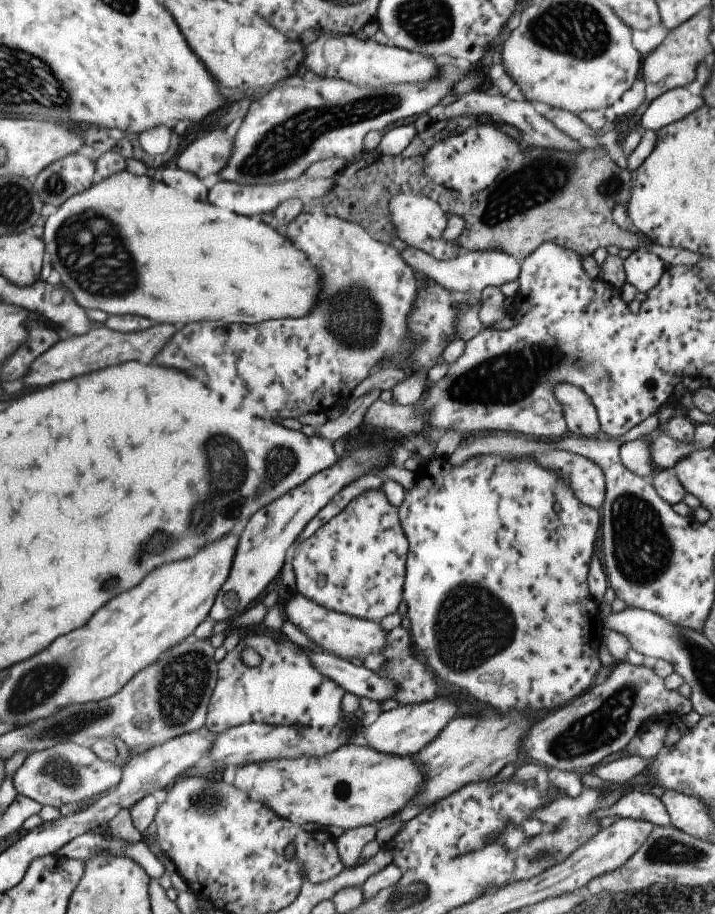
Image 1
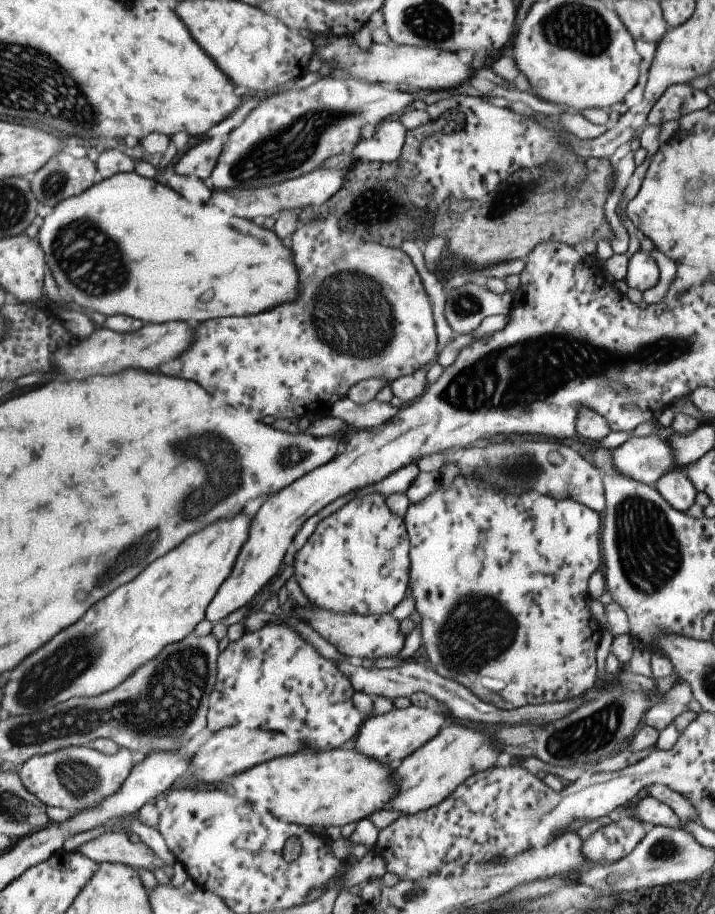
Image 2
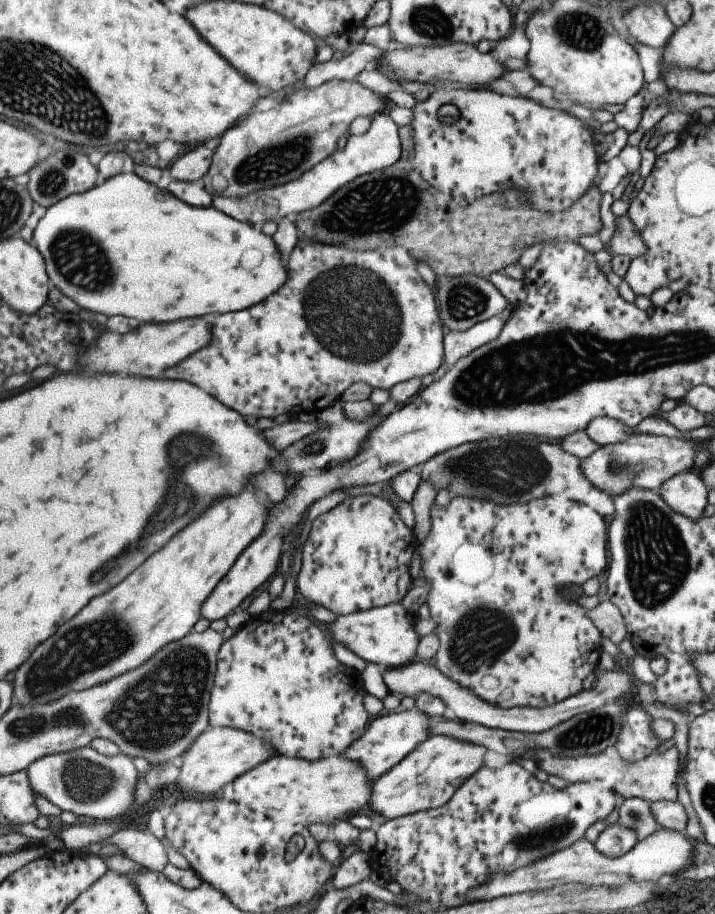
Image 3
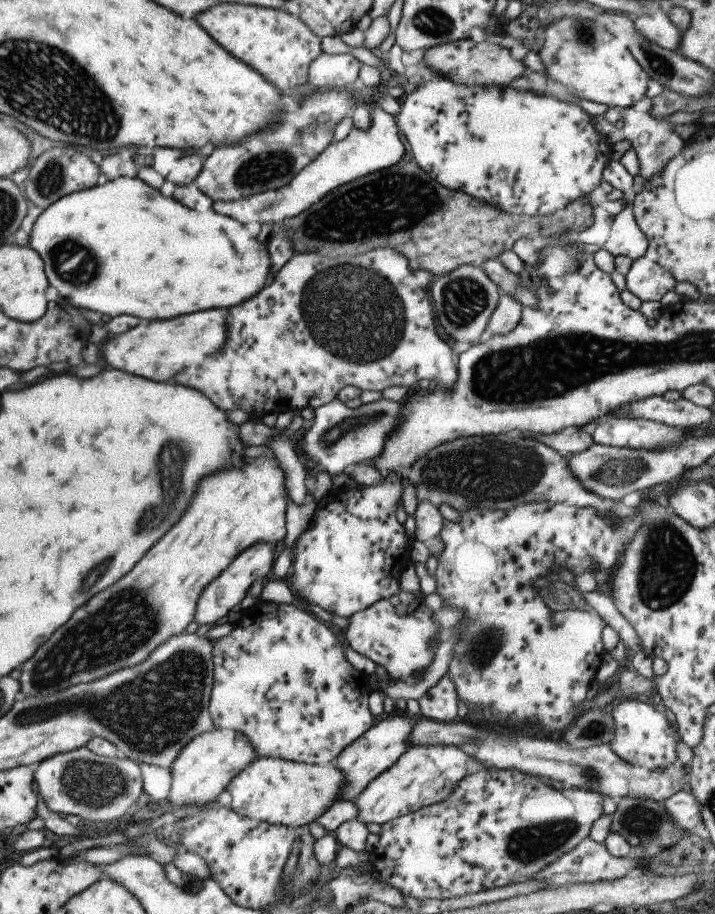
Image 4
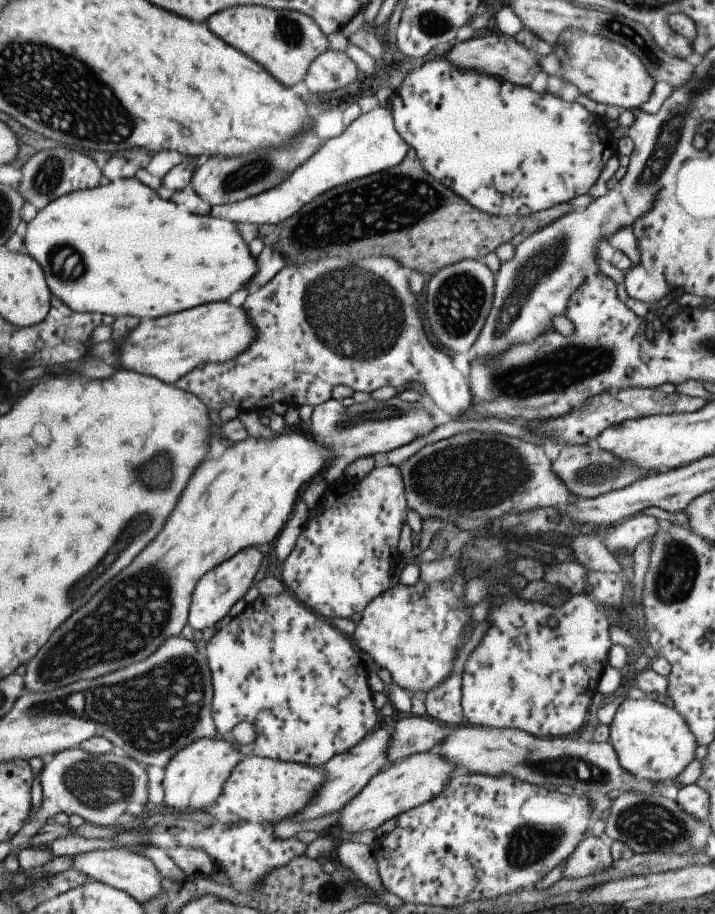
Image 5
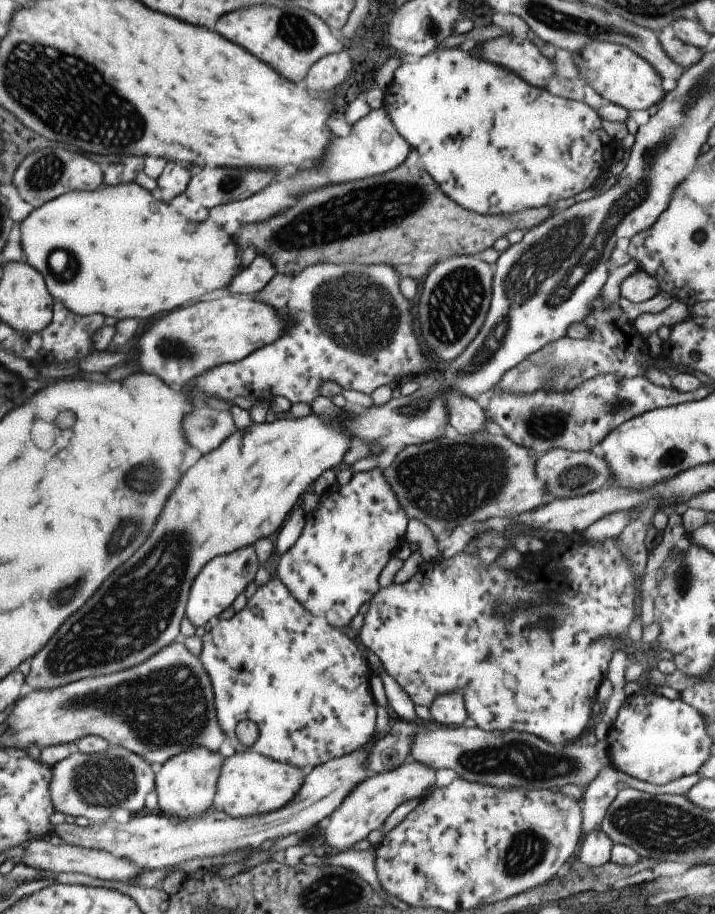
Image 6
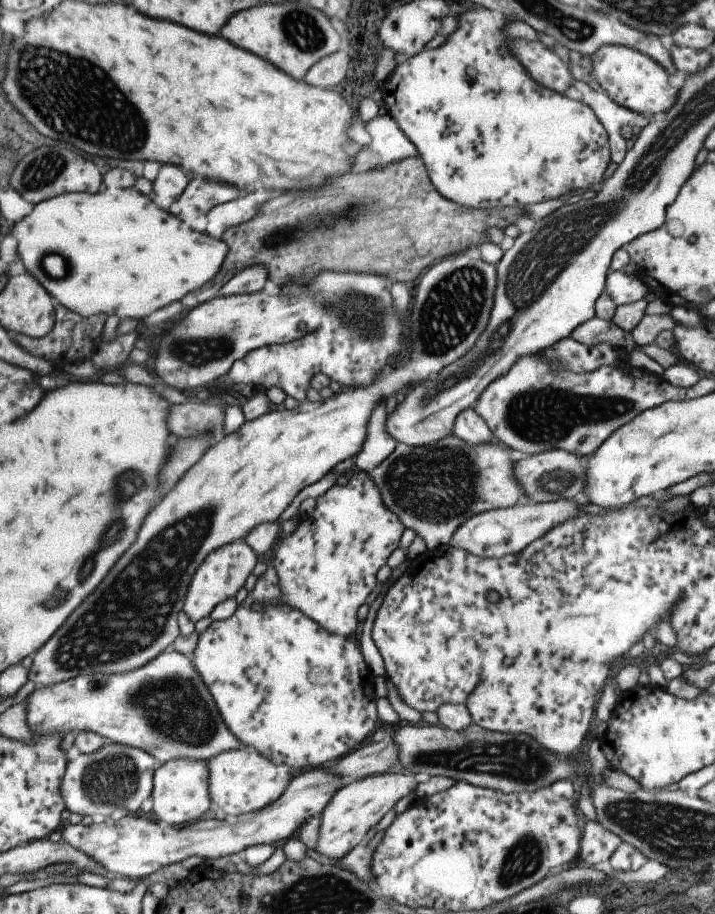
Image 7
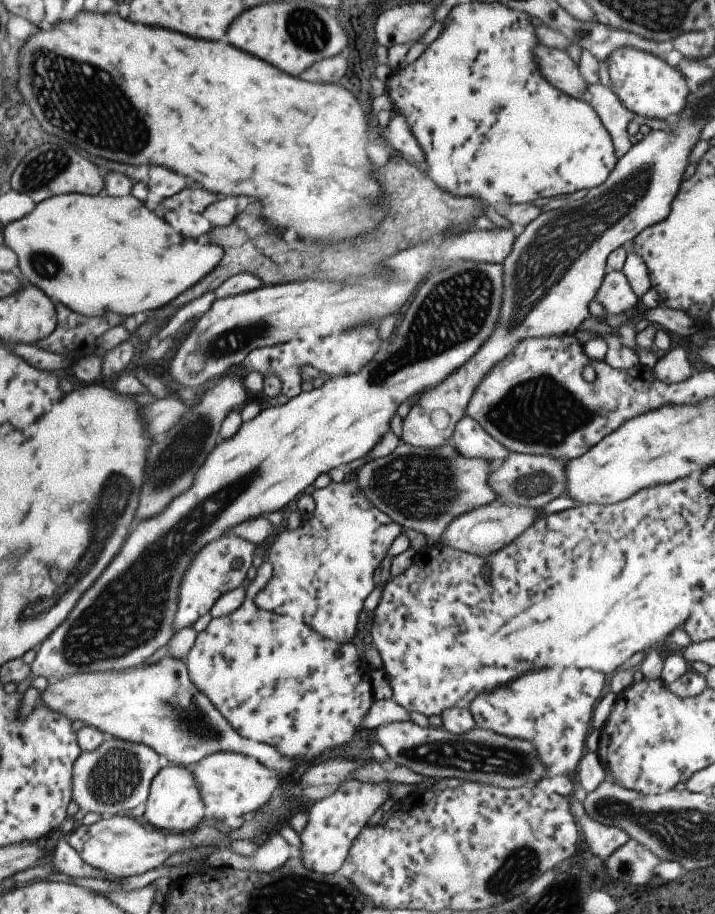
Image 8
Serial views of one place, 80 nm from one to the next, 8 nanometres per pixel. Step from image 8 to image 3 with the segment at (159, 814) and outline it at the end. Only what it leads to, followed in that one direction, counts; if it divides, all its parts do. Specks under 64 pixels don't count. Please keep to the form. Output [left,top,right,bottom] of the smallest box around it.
[175,727,275,798]

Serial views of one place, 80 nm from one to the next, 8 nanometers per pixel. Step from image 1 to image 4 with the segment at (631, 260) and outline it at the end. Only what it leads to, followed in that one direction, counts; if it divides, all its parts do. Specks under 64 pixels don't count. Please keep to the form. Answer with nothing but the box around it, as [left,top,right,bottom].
[625,256,675,302]

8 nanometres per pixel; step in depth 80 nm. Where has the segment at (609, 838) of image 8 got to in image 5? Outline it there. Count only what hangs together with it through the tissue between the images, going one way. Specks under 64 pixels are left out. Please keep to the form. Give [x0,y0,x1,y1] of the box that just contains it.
[562,834,611,878]

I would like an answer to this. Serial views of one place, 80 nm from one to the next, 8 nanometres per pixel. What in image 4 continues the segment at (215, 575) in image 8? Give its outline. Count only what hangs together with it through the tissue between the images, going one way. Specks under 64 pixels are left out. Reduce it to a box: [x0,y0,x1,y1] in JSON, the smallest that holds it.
[193,542,278,625]

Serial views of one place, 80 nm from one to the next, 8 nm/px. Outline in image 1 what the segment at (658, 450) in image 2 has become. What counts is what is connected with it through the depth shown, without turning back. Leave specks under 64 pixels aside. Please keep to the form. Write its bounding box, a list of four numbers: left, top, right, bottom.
[618,438,655,479]

